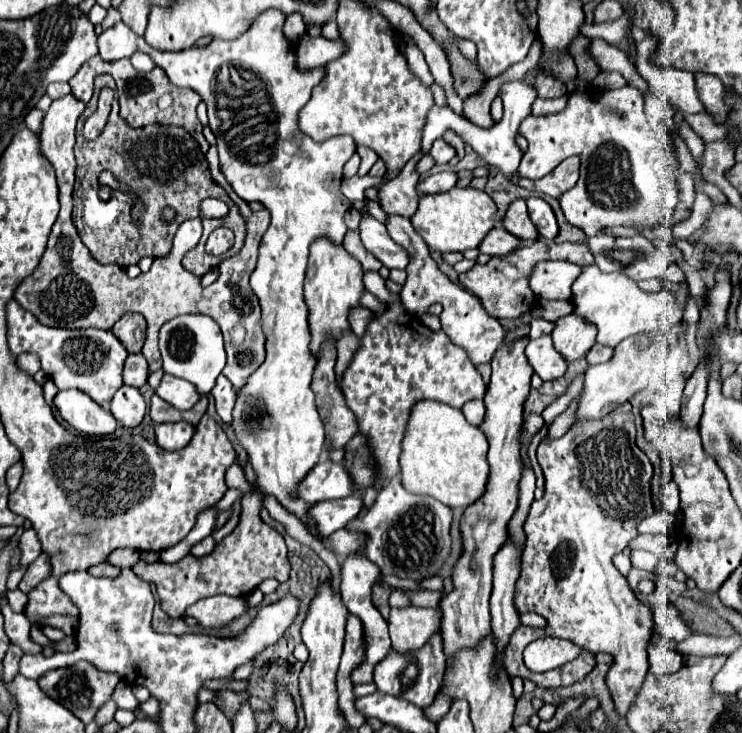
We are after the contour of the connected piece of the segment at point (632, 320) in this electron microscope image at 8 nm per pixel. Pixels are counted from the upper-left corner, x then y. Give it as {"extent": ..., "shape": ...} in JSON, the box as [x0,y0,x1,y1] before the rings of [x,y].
{"extent":[572,264,682,348],"shape":[[[596,264],[584,266],[582,274],[572,284],[572,302],[576,314],[596,324],[598,336],[596,342],[616,348],[624,338],[634,334],[648,334],[668,330],[682,320],[682,310],[674,300],[674,294],[668,290],[644,292],[638,284],[620,272],[602,272]]]}

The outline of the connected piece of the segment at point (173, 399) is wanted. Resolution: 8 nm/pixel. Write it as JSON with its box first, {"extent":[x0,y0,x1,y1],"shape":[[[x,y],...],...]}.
{"extent":[156,374,200,410],"shape":[[[164,374],[156,394],[178,410],[190,410],[200,400],[200,392],[188,380],[180,380],[170,374]]]}

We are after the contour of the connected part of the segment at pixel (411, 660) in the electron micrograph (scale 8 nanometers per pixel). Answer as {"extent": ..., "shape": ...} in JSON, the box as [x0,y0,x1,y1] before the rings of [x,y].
{"extent":[374,630,446,710],"shape":[[[438,630],[424,648],[414,650],[412,654],[396,654],[396,650],[390,648],[388,656],[382,662],[378,662],[374,668],[374,684],[376,684],[378,692],[402,696],[408,702],[412,702],[414,706],[424,710],[434,702],[436,694],[440,692],[444,670],[446,670],[444,642],[442,642],[442,632]]]}

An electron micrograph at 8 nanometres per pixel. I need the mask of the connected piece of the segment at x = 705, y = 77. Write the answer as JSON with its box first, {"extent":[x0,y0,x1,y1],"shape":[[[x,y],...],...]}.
{"extent":[694,74,726,116],"shape":[[[694,74],[694,76],[696,76],[698,96],[706,106],[706,110],[714,116],[722,116],[726,112],[726,106],[722,100],[724,84],[720,82],[720,78],[716,78],[714,74]]]}

